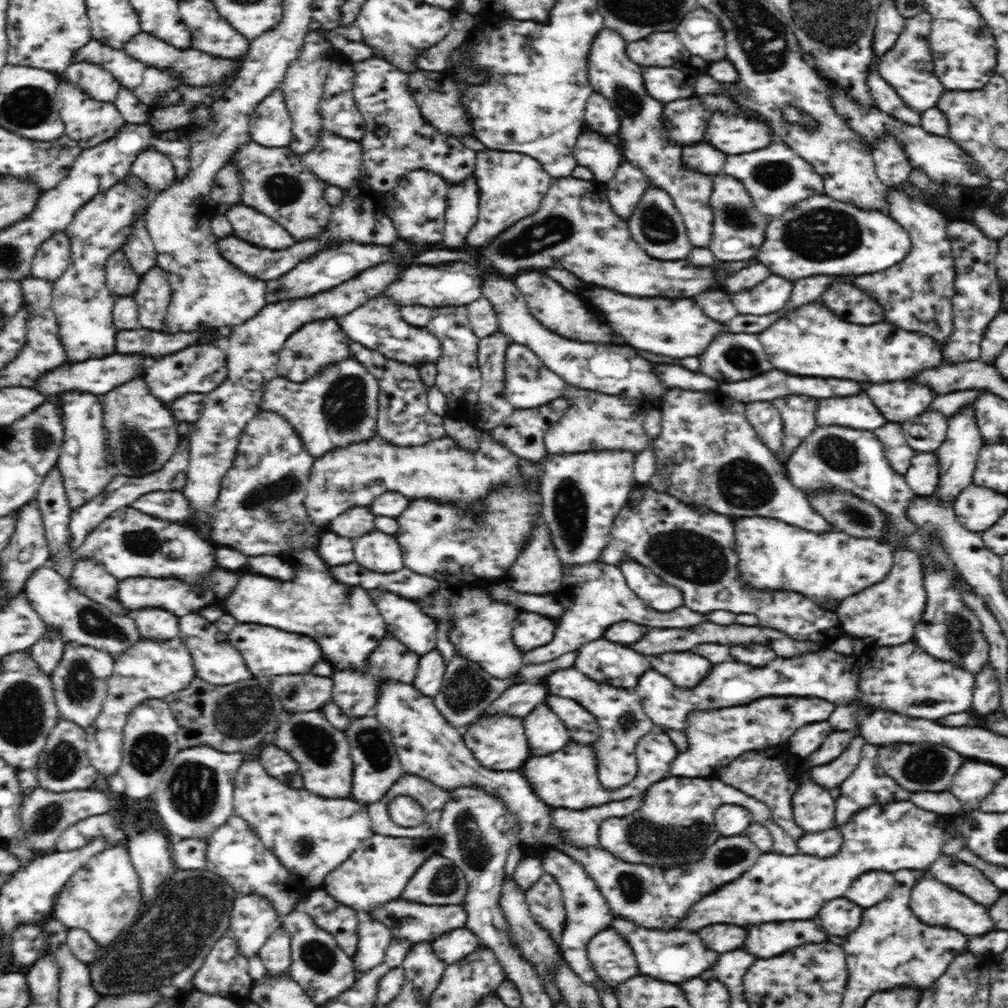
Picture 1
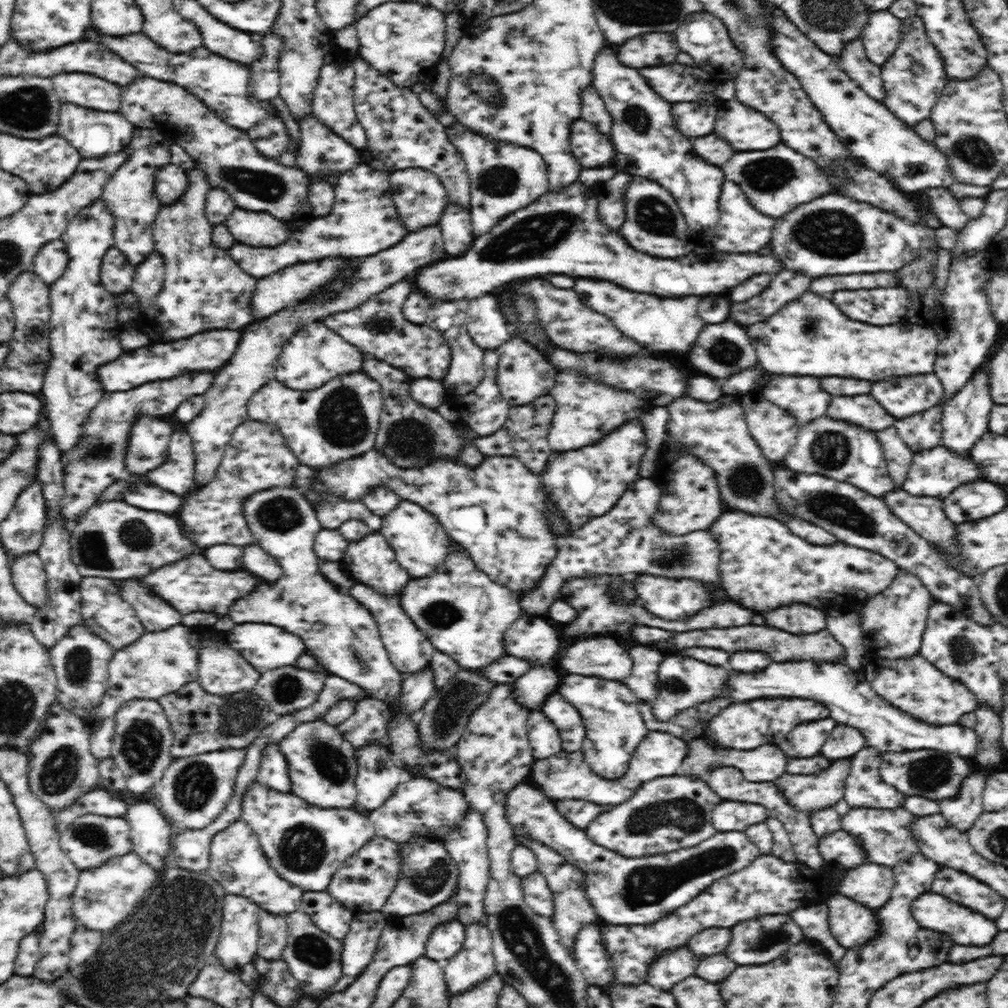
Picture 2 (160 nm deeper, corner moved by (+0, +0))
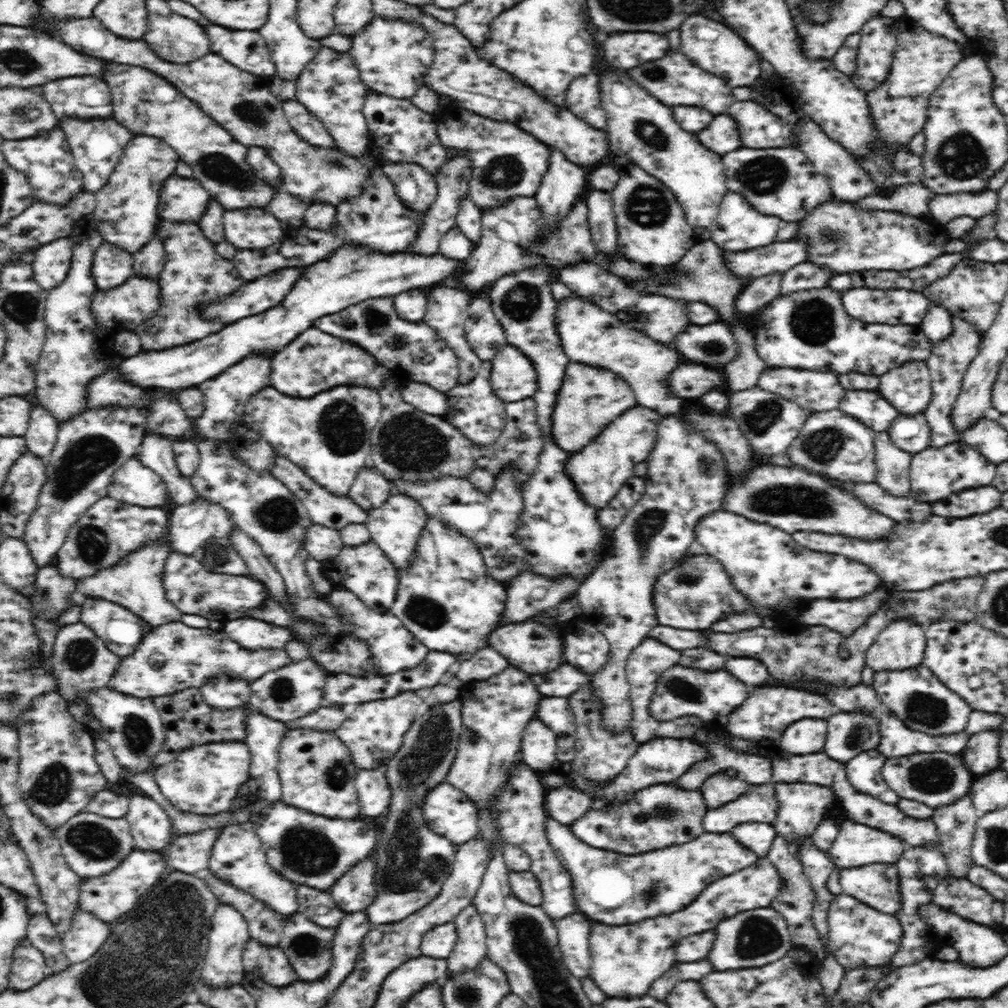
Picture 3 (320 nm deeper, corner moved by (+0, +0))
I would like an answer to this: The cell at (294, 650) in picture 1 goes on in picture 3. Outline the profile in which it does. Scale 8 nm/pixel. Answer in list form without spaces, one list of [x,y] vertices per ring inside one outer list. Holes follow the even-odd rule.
[[[256,617],[230,620],[224,624],[224,630],[234,642],[250,650],[284,648],[288,640],[294,639],[288,628],[268,624]]]

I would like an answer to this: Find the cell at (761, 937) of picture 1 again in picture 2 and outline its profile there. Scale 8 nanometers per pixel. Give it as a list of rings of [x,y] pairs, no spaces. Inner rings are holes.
[[[764,914],[752,920],[744,920],[729,930],[732,940],[724,954],[733,960],[737,966],[749,966],[754,964],[768,964],[771,960],[782,957],[783,954],[795,944],[805,940],[802,929],[789,915]]]

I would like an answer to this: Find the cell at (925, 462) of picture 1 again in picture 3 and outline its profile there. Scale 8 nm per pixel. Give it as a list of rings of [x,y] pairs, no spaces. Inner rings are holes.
[[[962,440],[940,448],[928,447],[913,455],[910,466],[910,495],[918,502],[936,502],[966,488],[988,486],[996,476],[996,466]]]

